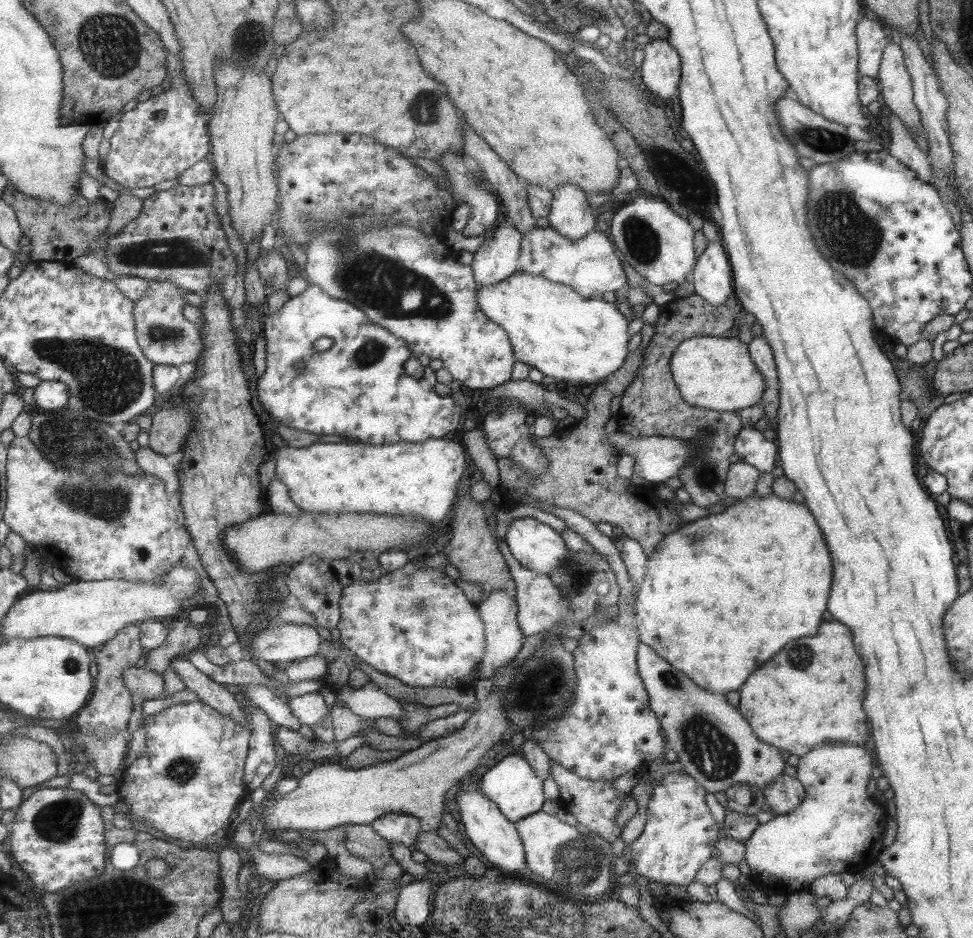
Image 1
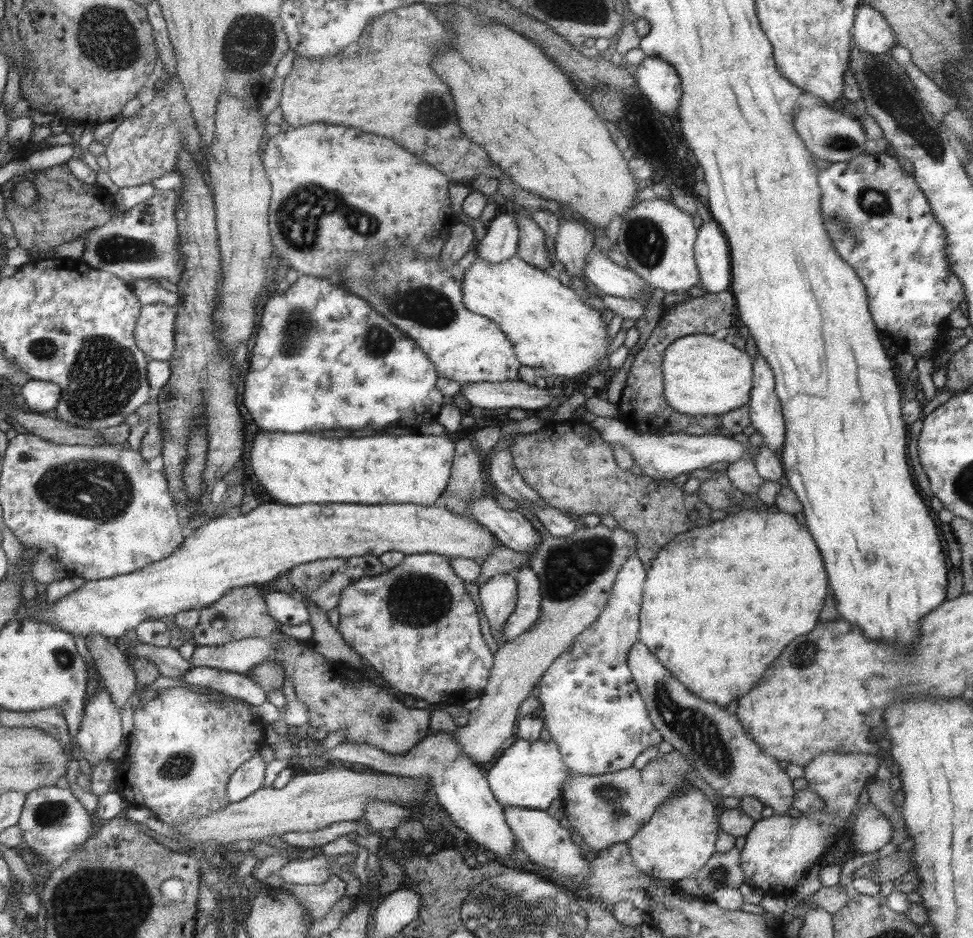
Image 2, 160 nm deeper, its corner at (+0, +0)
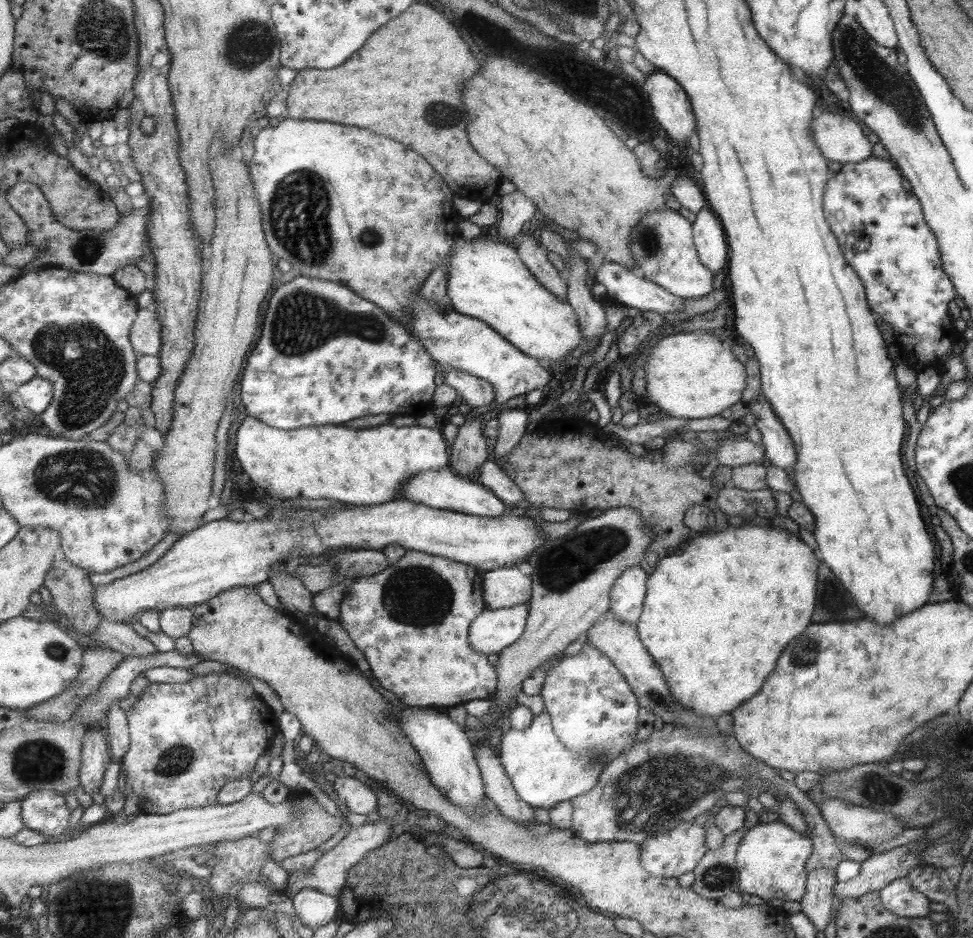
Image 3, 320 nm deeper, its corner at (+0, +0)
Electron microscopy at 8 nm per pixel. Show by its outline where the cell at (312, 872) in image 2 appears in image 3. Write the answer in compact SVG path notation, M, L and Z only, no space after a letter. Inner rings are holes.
M380 817L374 823L364 822L360 827L351 827L351 830L337 845L324 853L310 872L290 875L285 893L292 899L298 892L301 892L302 888L311 887L323 894L339 896L341 889L345 886L348 870L362 861L369 850L381 848L387 842L387 838L393 834L393 825L387 817Z

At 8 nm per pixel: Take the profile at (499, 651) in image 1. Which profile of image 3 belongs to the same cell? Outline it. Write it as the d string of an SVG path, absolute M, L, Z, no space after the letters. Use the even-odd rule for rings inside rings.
M521 566L501 567L483 575L487 609L509 609L530 599L532 582Z

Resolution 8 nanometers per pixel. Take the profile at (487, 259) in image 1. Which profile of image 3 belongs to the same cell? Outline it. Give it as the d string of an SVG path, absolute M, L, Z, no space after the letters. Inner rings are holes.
M515 190L507 196L500 196L497 220L497 234L504 238L505 243L514 245L517 233L521 230L523 223L537 216L537 210L519 191Z

